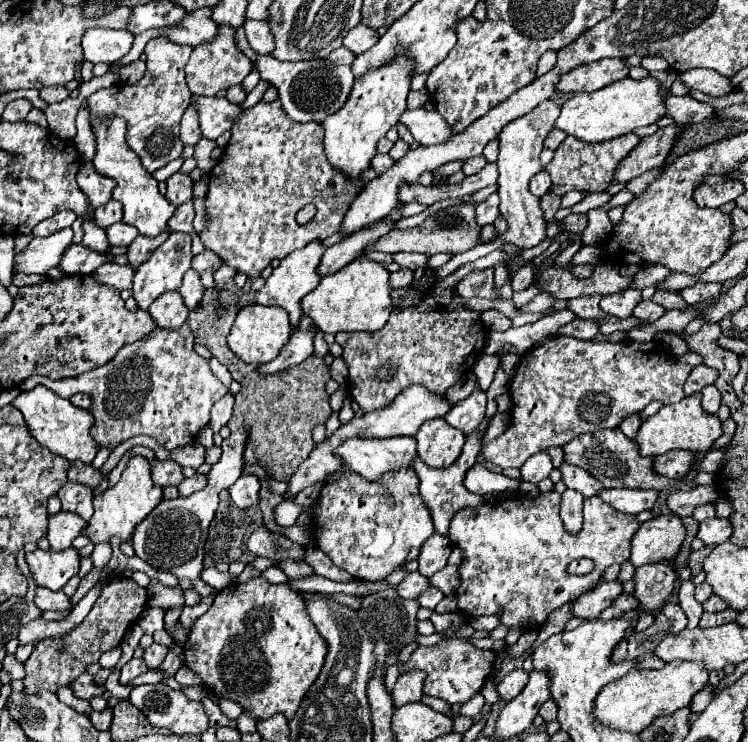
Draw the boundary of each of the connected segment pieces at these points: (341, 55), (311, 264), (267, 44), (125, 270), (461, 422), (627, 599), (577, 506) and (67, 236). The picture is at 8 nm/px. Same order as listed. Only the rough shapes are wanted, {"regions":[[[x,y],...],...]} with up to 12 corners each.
{"regions":[[[348,48],[334,50],[328,60],[350,66],[354,54]],[[322,240],[280,260],[256,292],[258,304],[280,306],[292,328],[300,300],[312,292],[326,246]],[[264,20],[244,22],[256,54],[270,54],[272,34]],[[106,262],[92,272],[116,290],[132,288],[132,268]],[[476,388],[444,418],[472,434],[486,418],[486,392]],[[624,594],[600,614],[602,620],[616,618],[626,610],[634,610],[638,600]],[[576,490],[562,492],[560,516],[570,532],[582,524],[584,496]],[[74,230],[34,238],[14,258],[20,274],[46,274],[60,266]]]}

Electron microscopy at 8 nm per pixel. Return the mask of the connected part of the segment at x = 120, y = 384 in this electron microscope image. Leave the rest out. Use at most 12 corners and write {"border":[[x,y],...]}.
{"border":[[188,324],[154,330],[96,370],[88,392],[92,438],[114,450],[146,434],[174,452],[228,388]]}

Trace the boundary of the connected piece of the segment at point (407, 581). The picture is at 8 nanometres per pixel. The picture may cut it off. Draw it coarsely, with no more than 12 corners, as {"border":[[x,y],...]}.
{"border":[[420,572],[408,574],[398,584],[402,598],[416,600],[430,588],[430,578]]}

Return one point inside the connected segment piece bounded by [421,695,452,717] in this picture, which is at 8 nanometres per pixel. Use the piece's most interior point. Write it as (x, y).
(437, 704)

